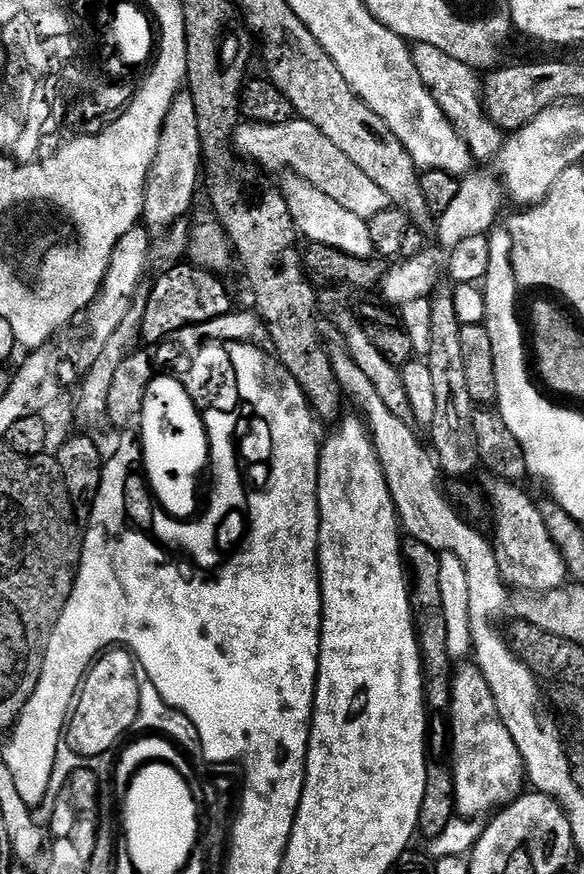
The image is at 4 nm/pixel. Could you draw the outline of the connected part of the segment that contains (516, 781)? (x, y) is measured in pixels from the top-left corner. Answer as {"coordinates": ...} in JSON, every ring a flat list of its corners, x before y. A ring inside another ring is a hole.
{"coordinates":[[475,663,468,664,460,673,453,675,450,680,452,689,452,760,450,767,454,778,456,791,455,811,464,818,478,818,487,812,495,813,513,803,521,795,524,784,526,788,526,767,522,754,514,742,504,719,500,717,500,710,496,705,496,695,492,693,483,671]]}

